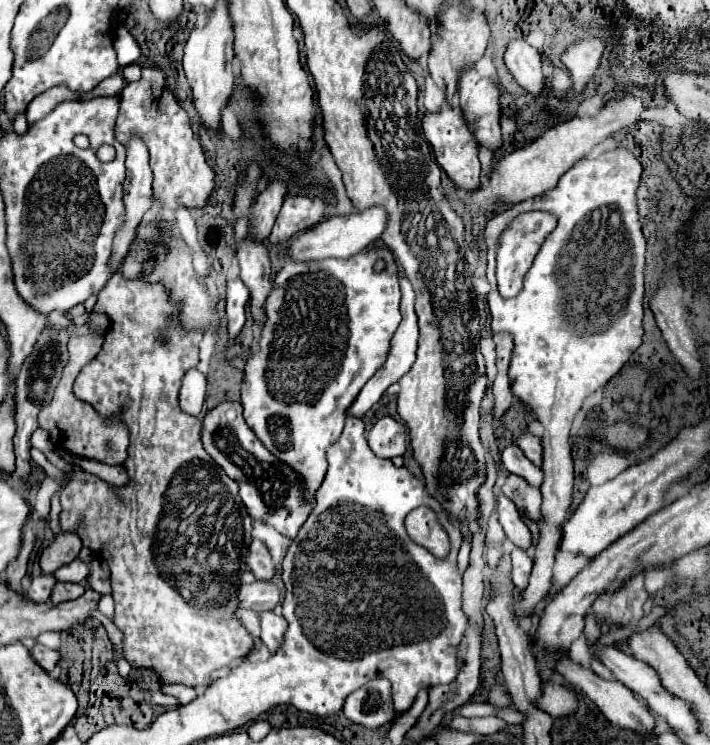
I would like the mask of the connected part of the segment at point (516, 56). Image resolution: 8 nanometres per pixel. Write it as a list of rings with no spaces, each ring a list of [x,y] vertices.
[[[525,40],[509,42],[505,52],[505,64],[519,82],[519,86],[523,86],[529,94],[539,96],[543,92],[547,78],[541,70],[541,54]]]

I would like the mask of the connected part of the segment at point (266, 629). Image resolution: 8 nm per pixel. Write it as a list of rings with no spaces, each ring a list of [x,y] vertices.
[[[271,610],[261,612],[261,640],[269,648],[269,652],[277,652],[283,644],[283,636],[287,632],[287,620]]]

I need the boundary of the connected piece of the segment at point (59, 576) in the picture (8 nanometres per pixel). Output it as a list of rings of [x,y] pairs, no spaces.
[[[75,558],[71,564],[65,564],[63,568],[59,568],[53,576],[57,582],[77,582],[79,584],[87,576],[87,566],[79,558]]]

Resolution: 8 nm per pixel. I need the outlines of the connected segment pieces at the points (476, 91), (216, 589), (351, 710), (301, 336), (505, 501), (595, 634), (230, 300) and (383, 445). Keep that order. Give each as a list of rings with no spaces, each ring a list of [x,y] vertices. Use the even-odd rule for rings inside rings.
[[[475,68],[463,72],[459,82],[459,106],[479,146],[497,152],[503,140],[499,126],[499,90],[493,80],[481,78]]]
[[[115,274],[111,276],[111,280],[107,282],[107,286],[99,292],[99,300],[97,300],[97,310],[105,310],[111,318],[111,326],[105,334],[105,342],[101,352],[95,356],[95,360],[91,360],[91,364],[87,364],[81,374],[75,380],[75,396],[79,396],[81,400],[87,400],[97,412],[99,416],[105,416],[107,422],[113,420],[121,420],[127,430],[129,430],[129,448],[127,448],[127,460],[123,462],[123,468],[129,476],[129,482],[125,486],[111,486],[105,480],[101,480],[95,474],[89,474],[77,466],[71,466],[69,470],[69,482],[65,486],[65,490],[61,492],[61,514],[59,514],[59,526],[61,530],[67,532],[75,532],[79,534],[79,538],[83,542],[89,544],[89,548],[99,554],[109,570],[111,570],[111,588],[113,588],[113,598],[115,598],[115,616],[113,622],[115,626],[123,632],[123,656],[125,660],[131,664],[131,668],[153,668],[159,672],[161,682],[163,684],[185,684],[185,686],[193,686],[193,688],[205,688],[211,682],[211,672],[219,670],[219,668],[233,668],[237,666],[249,652],[253,646],[253,638],[251,634],[243,628],[243,624],[239,620],[233,618],[235,610],[237,610],[237,592],[239,592],[239,584],[241,584],[241,574],[247,570],[245,558],[247,558],[247,548],[251,544],[251,516],[247,514],[247,508],[243,504],[243,500],[239,498],[239,486],[235,480],[231,480],[213,460],[211,456],[203,450],[203,442],[201,442],[201,418],[183,414],[179,408],[179,388],[181,388],[181,378],[185,376],[185,372],[189,368],[195,368],[199,362],[199,342],[203,332],[199,330],[185,330],[181,320],[179,320],[179,308],[175,302],[171,302],[167,288],[159,282],[149,282],[145,280],[143,274],[139,274],[137,278],[125,278],[123,274]]]
[[[387,678],[369,680],[365,686],[345,698],[343,712],[349,720],[367,728],[377,728],[395,718],[391,682]]]
[[[371,248],[371,254],[369,250],[363,250],[349,260],[327,258],[305,264],[285,262],[275,278],[273,292],[265,304],[267,322],[261,330],[261,350],[251,354],[245,366],[241,404],[249,428],[277,460],[285,462],[301,476],[303,490],[309,498],[325,478],[325,452],[331,442],[339,438],[347,408],[387,358],[389,340],[401,322],[399,300],[397,264],[387,248]],[[377,260],[385,262],[385,268],[379,272],[373,268]]]
[[[499,494],[499,498],[497,498],[497,510],[499,510],[499,522],[501,522],[507,538],[515,546],[527,550],[531,546],[531,532],[525,526],[523,518],[521,518],[521,514],[517,510],[517,506],[507,496]]]
[[[591,612],[585,618],[584,634],[588,645],[593,644],[601,637],[601,627]]]
[[[241,280],[227,282],[227,336],[235,340],[245,324],[245,306],[249,302],[249,290]]]
[[[383,416],[381,420],[377,420],[367,434],[369,448],[379,458],[403,456],[405,440],[407,440],[405,426],[399,424],[397,420],[393,420],[391,416]]]

